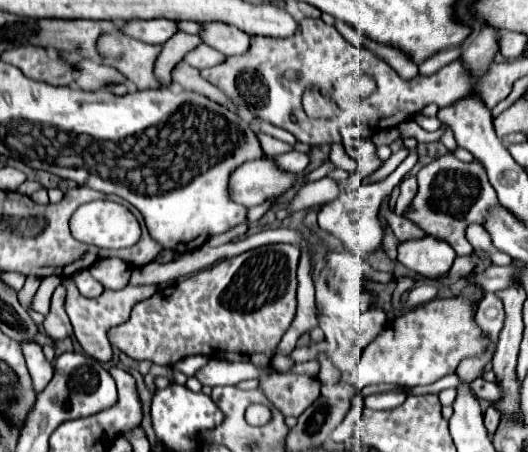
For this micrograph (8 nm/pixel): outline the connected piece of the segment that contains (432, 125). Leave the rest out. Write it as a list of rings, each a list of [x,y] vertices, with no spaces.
[[[417,114],[415,117],[415,122],[424,130],[428,132],[434,132],[438,130],[442,123],[437,119],[437,117],[426,117],[421,116],[421,114]]]

